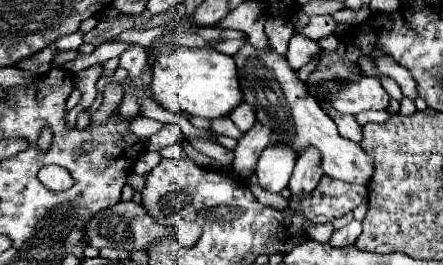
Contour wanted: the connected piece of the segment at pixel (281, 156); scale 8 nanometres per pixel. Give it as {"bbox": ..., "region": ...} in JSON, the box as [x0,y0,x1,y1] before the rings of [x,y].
{"bbox":[255,145,295,193],"region":[[[285,145],[265,147],[255,169],[259,185],[269,193],[281,193],[289,183],[295,159],[295,151]]]}

